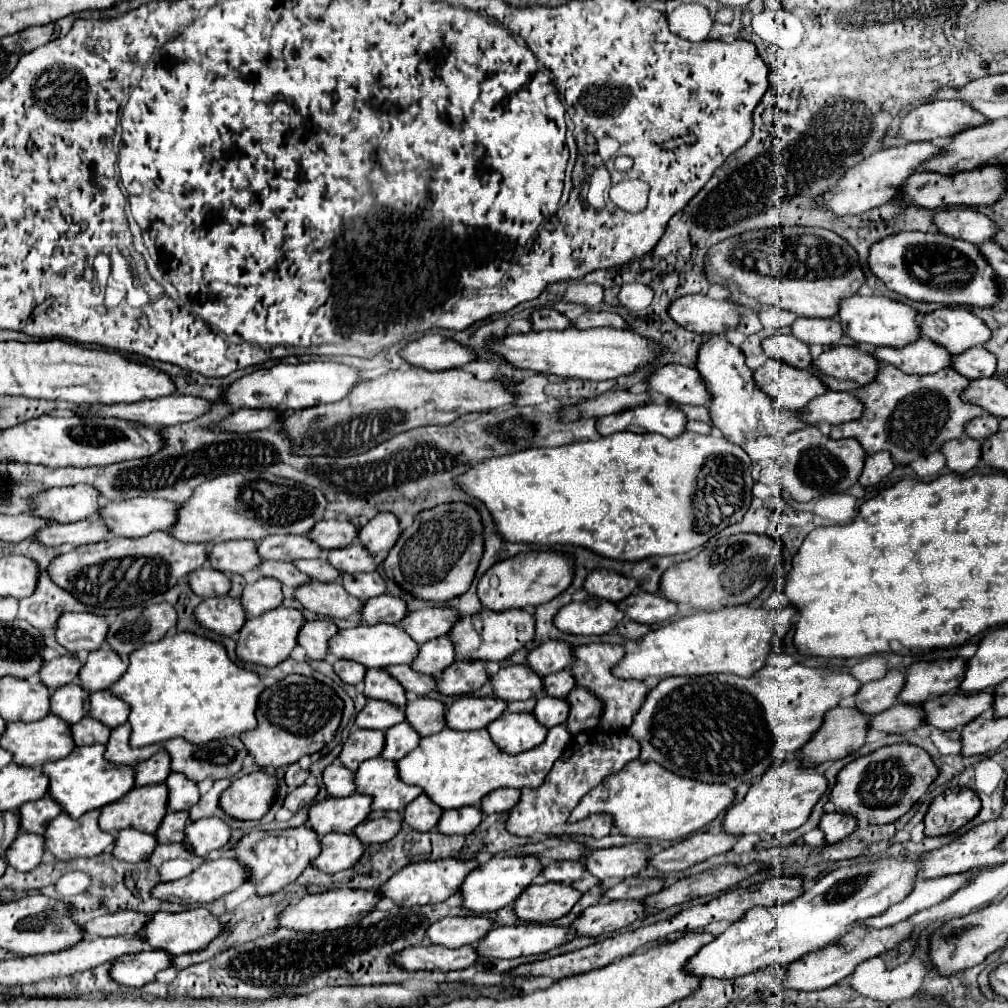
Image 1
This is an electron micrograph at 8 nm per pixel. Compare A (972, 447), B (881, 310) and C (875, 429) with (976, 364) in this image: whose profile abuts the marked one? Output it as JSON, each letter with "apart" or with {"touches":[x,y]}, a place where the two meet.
{"A":"apart","B":"apart","C":{"touches":[960,373]}}

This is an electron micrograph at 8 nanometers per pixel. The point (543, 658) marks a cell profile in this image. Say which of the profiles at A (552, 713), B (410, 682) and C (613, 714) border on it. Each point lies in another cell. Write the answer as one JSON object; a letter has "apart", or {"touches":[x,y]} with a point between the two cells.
{"A":"apart","B":"apart","C":{"touches":[574,658]}}

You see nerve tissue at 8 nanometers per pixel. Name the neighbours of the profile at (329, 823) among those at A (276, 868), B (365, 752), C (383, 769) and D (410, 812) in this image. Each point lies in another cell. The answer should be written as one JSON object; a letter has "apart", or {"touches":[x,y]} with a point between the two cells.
{"A":{"touches":[313,830]},"B":"apart","C":{"touches":[368,795]},"D":"apart"}

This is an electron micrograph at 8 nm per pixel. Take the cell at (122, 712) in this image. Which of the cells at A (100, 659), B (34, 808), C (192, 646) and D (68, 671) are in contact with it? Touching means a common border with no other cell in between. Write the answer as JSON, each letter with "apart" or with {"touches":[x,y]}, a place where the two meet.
{"A":{"touches":[100,689]},"B":"apart","C":{"touches":[122,701]},"D":"apart"}

